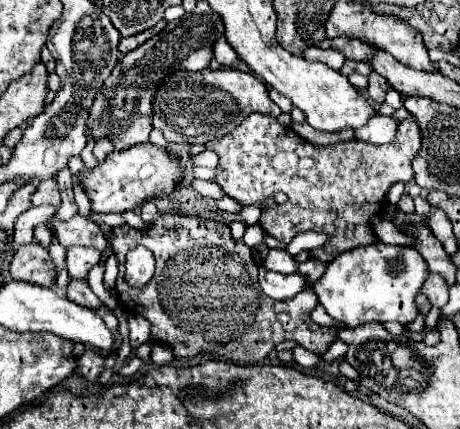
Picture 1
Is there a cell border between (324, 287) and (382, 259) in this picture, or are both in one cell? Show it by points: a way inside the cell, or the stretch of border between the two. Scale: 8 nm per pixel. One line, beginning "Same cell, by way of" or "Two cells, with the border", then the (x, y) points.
Same cell, by way of (349, 289), (371, 292)

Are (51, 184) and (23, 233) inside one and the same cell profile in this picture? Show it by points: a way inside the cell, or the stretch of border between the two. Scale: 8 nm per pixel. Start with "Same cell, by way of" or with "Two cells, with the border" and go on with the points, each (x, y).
Two cells, with the border (33, 207), (42, 206), (43, 204), (55, 205), (56, 207), (58, 207)

